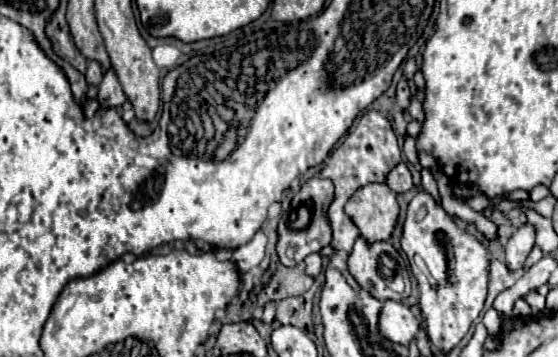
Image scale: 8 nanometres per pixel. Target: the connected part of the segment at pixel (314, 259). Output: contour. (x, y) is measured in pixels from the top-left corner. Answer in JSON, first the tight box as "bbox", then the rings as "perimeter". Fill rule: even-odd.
{"bbox":[304,254,322,278],"perimeter":[[[310,254],[310,256],[304,260],[304,264],[306,264],[306,274],[310,274],[312,278],[318,276],[320,270],[322,270],[322,258],[320,258],[320,254]]]}

